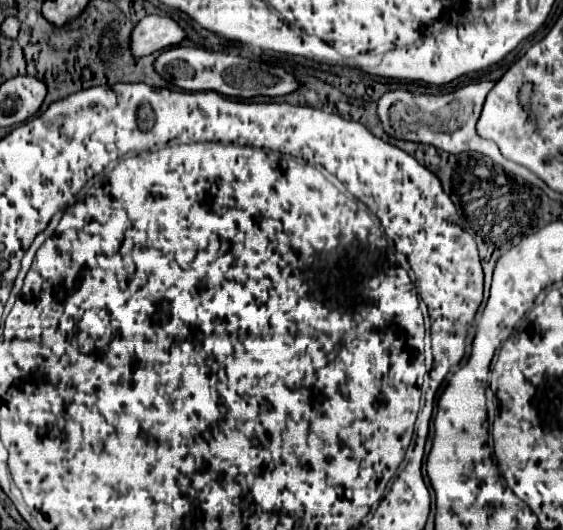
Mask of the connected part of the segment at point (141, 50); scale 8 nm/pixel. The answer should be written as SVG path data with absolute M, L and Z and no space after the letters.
M145 16L137 22L135 32L131 34L131 52L135 52L135 56L149 56L169 46L177 46L183 40L185 32L173 18Z

